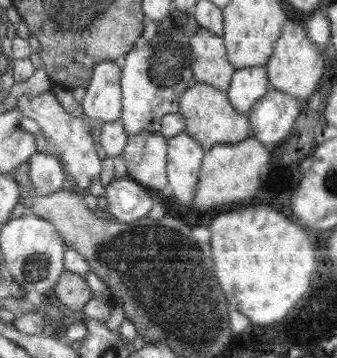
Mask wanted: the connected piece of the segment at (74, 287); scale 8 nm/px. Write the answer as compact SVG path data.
M66 270L54 287L53 294L59 304L81 315L84 306L94 298L94 291L82 274Z

